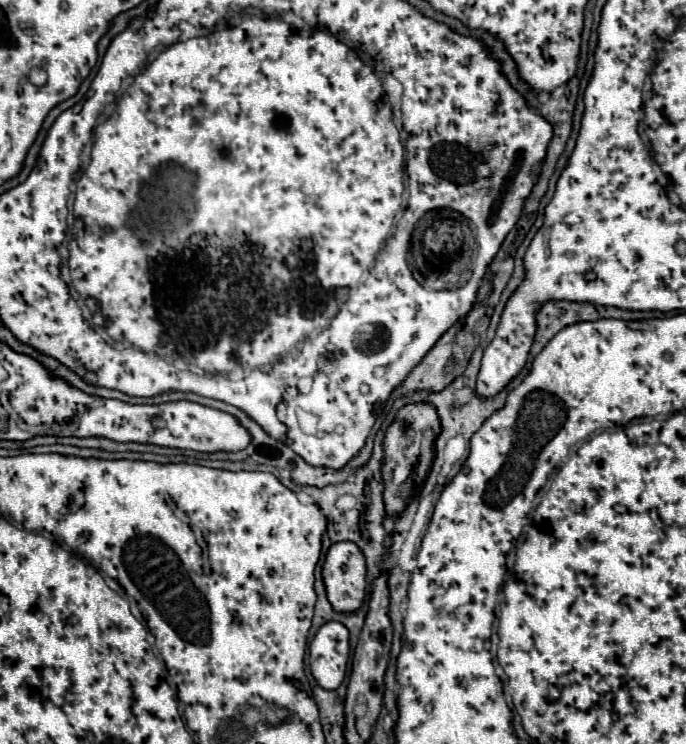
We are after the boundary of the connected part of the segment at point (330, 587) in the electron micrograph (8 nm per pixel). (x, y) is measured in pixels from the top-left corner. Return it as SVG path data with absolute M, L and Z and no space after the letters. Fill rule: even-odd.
M354 542L332 544L324 562L328 600L338 612L356 612L364 600L366 562Z

